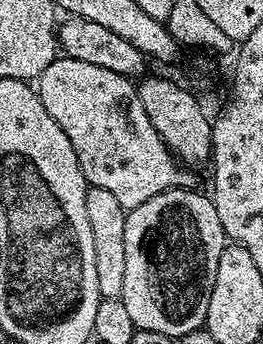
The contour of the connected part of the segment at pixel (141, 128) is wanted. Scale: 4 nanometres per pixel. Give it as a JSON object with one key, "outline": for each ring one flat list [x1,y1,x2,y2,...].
{"outline":[[57,56,53,64,41,72,37,89,45,112,49,112,61,132,69,136,88,187,105,188,124,210,137,208,166,190,196,185,191,175,194,173,180,165,153,124,149,124,136,83,124,74,97,68,97,64,85,64,85,60]]}

